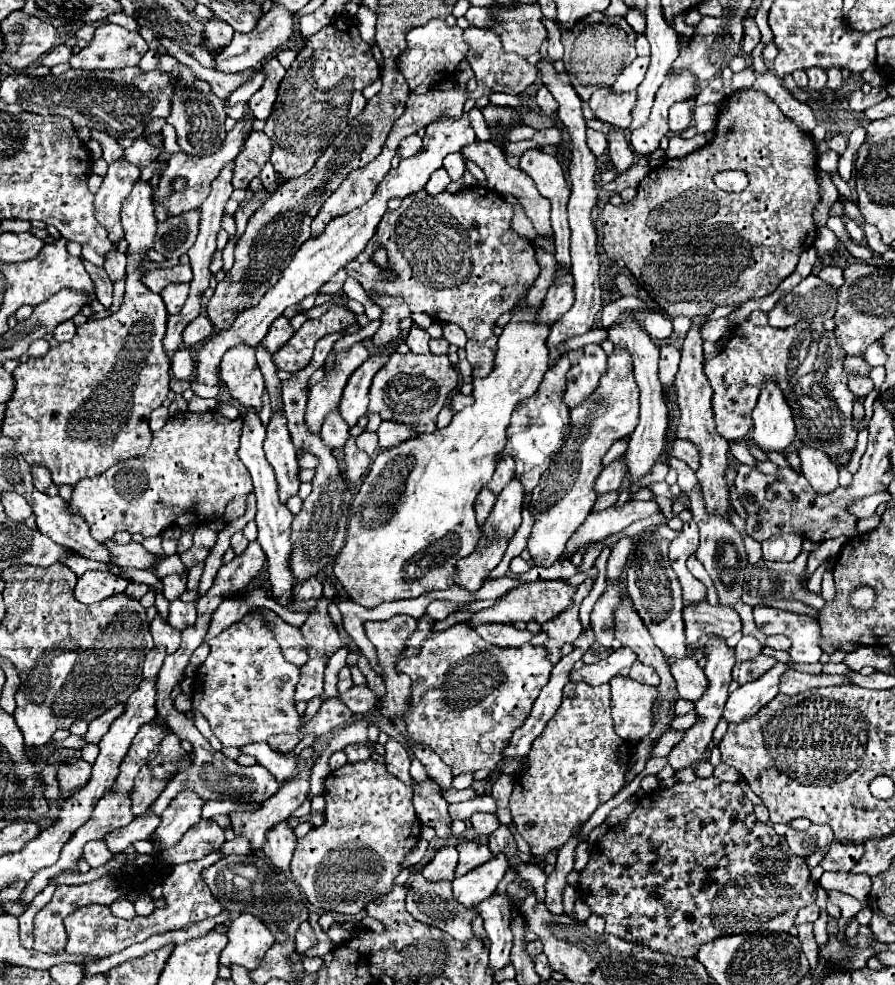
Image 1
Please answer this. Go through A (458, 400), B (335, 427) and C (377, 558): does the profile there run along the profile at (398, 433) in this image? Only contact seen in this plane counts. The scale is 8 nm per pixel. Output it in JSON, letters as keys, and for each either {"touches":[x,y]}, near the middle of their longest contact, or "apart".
{"A":"apart","B":"apart","C":{"touches":[399,443]}}

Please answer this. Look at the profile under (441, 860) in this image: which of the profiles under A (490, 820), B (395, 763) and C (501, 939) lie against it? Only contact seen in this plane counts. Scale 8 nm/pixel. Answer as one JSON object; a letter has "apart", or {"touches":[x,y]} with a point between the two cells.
{"A":"apart","B":"apart","C":"apart"}

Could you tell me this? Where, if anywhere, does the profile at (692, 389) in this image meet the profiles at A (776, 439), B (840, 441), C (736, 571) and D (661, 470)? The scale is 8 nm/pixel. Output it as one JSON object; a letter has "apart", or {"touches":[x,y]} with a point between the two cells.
{"A":"apart","B":{"touches":[712,404]},"C":{"touches":[710,511]},"D":"apart"}

